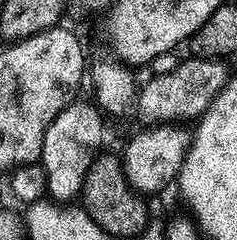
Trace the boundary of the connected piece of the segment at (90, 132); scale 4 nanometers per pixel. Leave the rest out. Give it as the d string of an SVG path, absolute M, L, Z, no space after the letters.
M82 100L70 102L55 117L53 124L49 124L45 132L41 165L46 186L45 194L52 203L71 204L82 195L85 172L89 172L89 164L93 164L95 157L104 149L104 115L96 105L88 102L82 102Z

